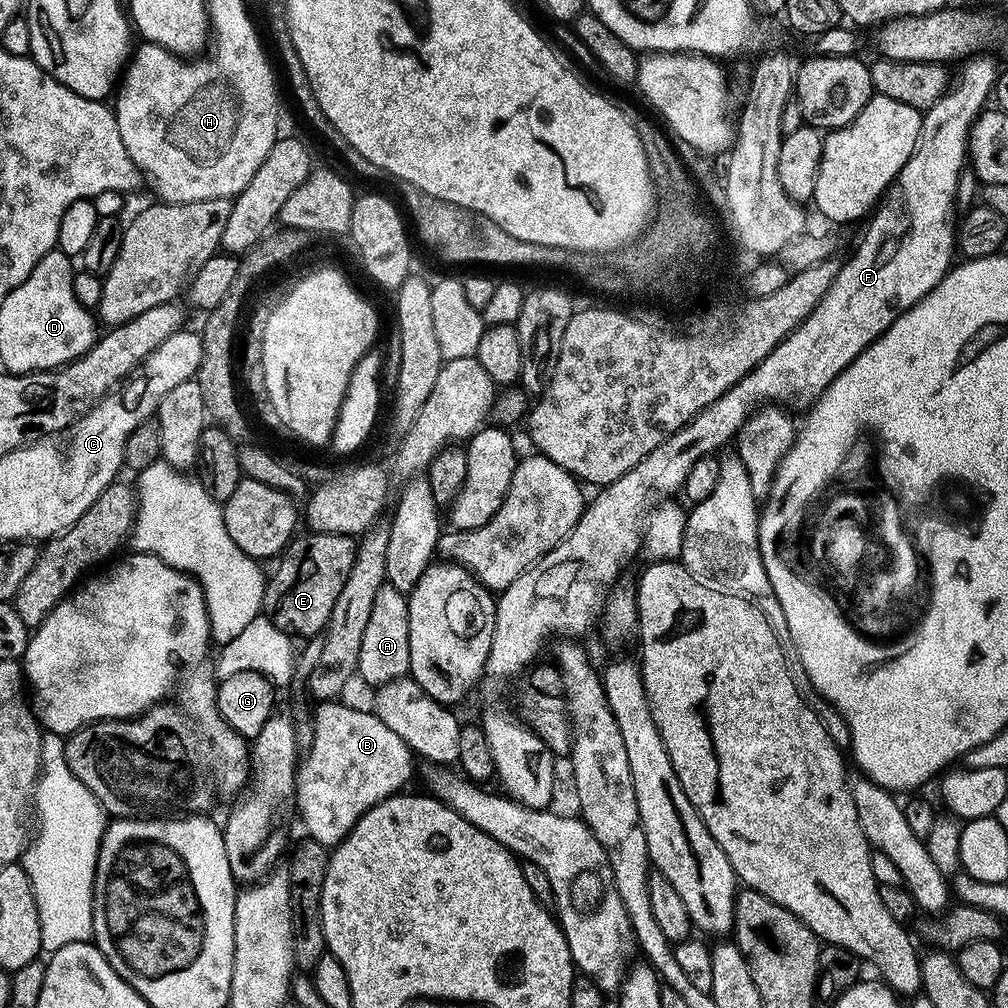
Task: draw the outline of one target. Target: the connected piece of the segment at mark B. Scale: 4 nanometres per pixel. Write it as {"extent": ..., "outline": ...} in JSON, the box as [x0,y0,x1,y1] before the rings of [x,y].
{"extent":[294,702,412,846],"outline":[[[324,702],[312,724],[308,753],[296,765],[294,804],[300,807],[309,837],[325,846],[335,846],[378,802],[397,795],[412,776],[412,749],[382,722],[375,711],[363,712],[344,702]]]}

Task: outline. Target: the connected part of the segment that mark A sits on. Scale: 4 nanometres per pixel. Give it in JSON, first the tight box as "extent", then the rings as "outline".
{"extent":[358,583,410,686],"outline":[[[384,583],[374,594],[374,606],[366,622],[366,634],[362,634],[362,650],[358,654],[358,676],[371,686],[389,684],[403,680],[409,675],[410,666],[410,622],[408,600],[392,584]]]}

